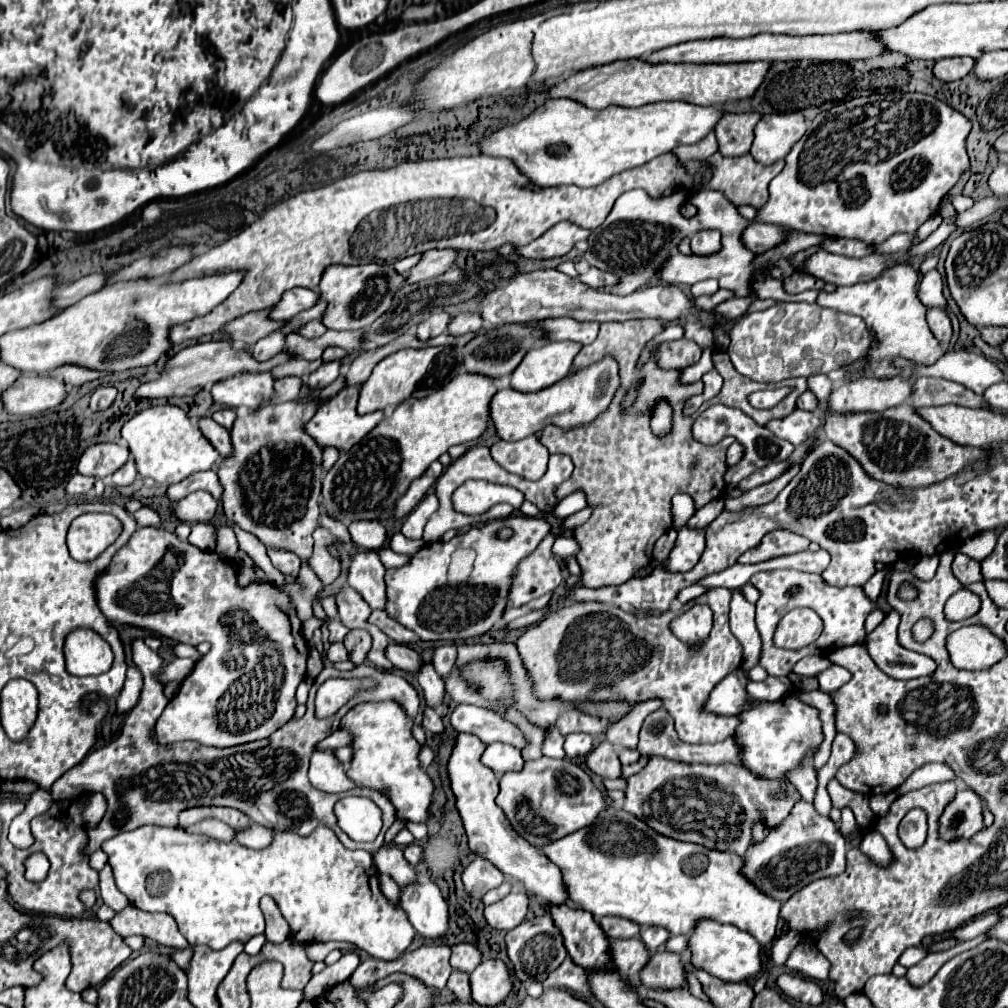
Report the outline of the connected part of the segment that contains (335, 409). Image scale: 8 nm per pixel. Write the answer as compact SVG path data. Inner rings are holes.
M350 387L345 388L334 396L330 402L324 402L316 416L306 424L306 432L310 436L314 436L314 440L318 440L318 444L322 446L336 446L338 450L348 450L352 448L354 444L358 444L360 438L364 438L382 418L384 418L384 412L370 412L370 414L356 414L357 402L359 398L359 389Z

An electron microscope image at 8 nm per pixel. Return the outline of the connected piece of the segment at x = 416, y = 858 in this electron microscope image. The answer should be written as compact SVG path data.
M410 844L404 848L404 854L406 854L406 860L410 860L410 864L418 866L422 862L422 854L424 854L424 848L420 844Z

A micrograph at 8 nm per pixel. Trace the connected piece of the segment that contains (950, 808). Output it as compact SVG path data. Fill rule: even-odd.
M960 788L956 798L946 806L940 818L940 836L944 840L972 838L976 832L984 828L982 812L982 798L970 788Z

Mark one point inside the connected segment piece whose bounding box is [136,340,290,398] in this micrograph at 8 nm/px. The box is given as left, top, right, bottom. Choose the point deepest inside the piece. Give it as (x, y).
(186, 373)

